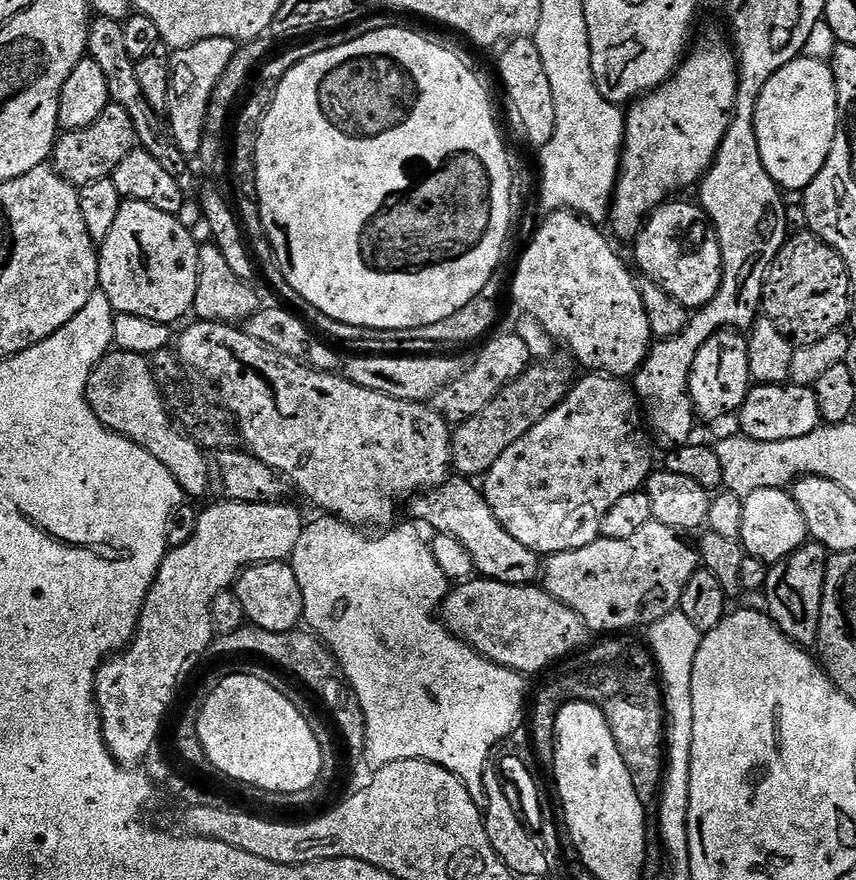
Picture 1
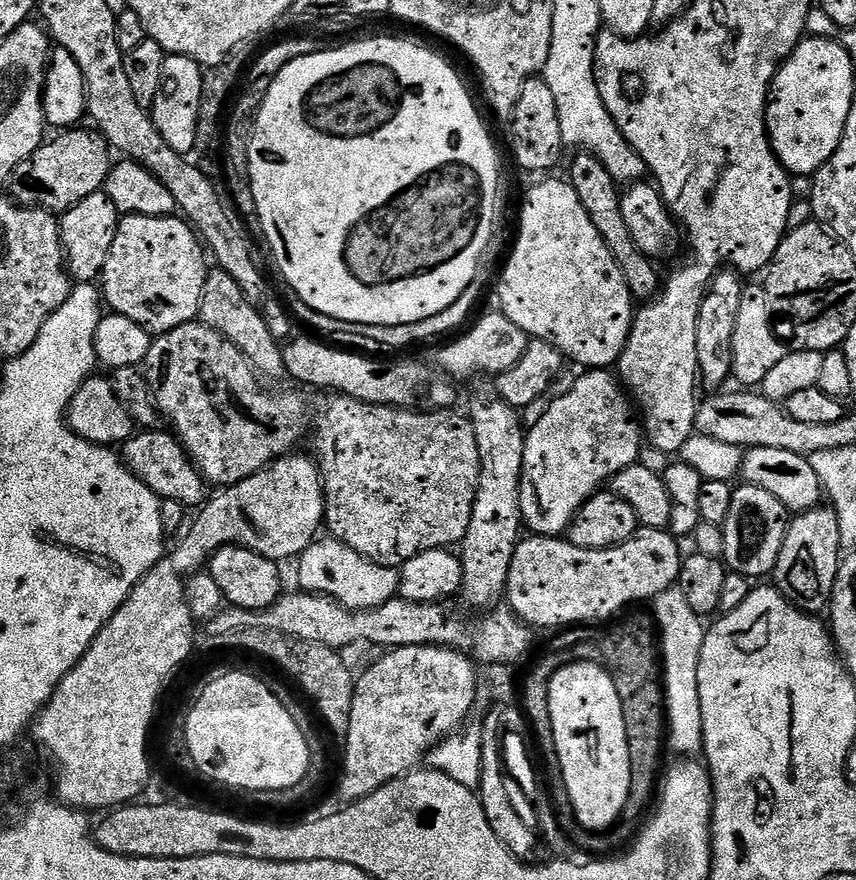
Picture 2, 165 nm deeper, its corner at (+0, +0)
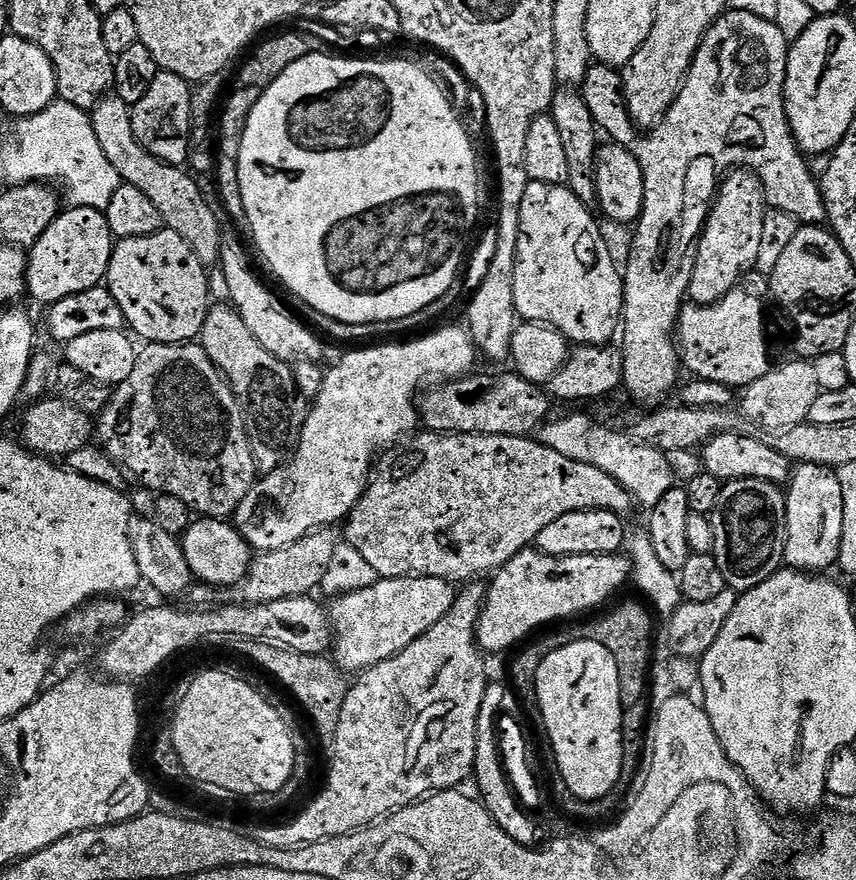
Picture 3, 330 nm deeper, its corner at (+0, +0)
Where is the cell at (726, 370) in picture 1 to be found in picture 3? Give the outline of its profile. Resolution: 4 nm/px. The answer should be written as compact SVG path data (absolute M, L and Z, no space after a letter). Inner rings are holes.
M746 168L729 171L719 185L718 195L708 210L708 220L696 245L694 274L688 287L688 300L693 305L717 304L755 266L764 248L764 212L764 187L756 173Z

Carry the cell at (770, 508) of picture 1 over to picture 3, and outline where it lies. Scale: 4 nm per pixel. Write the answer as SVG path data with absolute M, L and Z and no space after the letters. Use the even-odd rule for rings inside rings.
M729 480L721 487L718 506L710 514L714 526L712 555L722 569L728 587L738 594L766 582L781 571L786 550L785 493L765 480Z

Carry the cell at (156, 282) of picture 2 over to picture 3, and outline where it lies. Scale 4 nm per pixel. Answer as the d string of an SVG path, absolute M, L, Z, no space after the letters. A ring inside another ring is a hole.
M161 230L146 238L126 238L119 241L112 249L106 287L110 294L114 294L114 302L122 306L125 325L137 337L140 335L141 341L154 344L186 344L199 337L206 322L210 307L206 266L177 232Z

